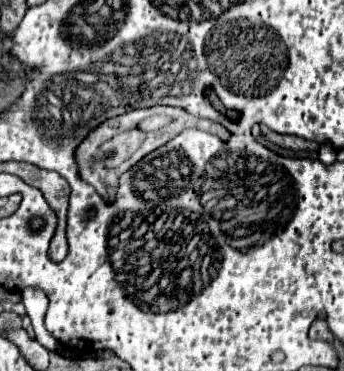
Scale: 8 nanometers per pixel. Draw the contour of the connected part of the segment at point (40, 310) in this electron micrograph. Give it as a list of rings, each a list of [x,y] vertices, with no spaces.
[[[22,288],[20,290],[20,298],[22,298],[22,304],[26,306],[26,312],[28,312],[30,320],[32,320],[32,328],[34,328],[36,340],[44,348],[56,350],[58,348],[58,340],[54,340],[44,328],[44,314],[46,314],[46,308],[48,308],[48,298],[46,298],[44,290],[40,290],[40,288]]]

